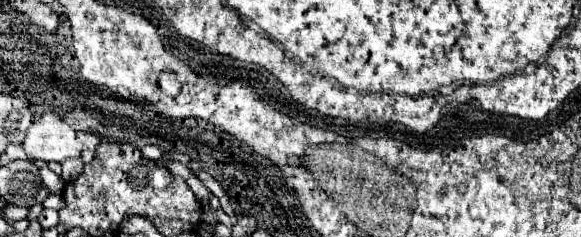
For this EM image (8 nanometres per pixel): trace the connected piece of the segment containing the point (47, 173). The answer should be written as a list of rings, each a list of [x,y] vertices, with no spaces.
[[[43,168],[43,170],[41,170],[41,178],[43,178],[43,182],[45,182],[45,186],[47,186],[49,190],[53,190],[53,192],[57,192],[57,190],[61,190],[61,186],[63,186],[63,182],[61,182],[61,178],[59,178],[57,174],[53,174],[51,170],[47,170],[47,168]]]

